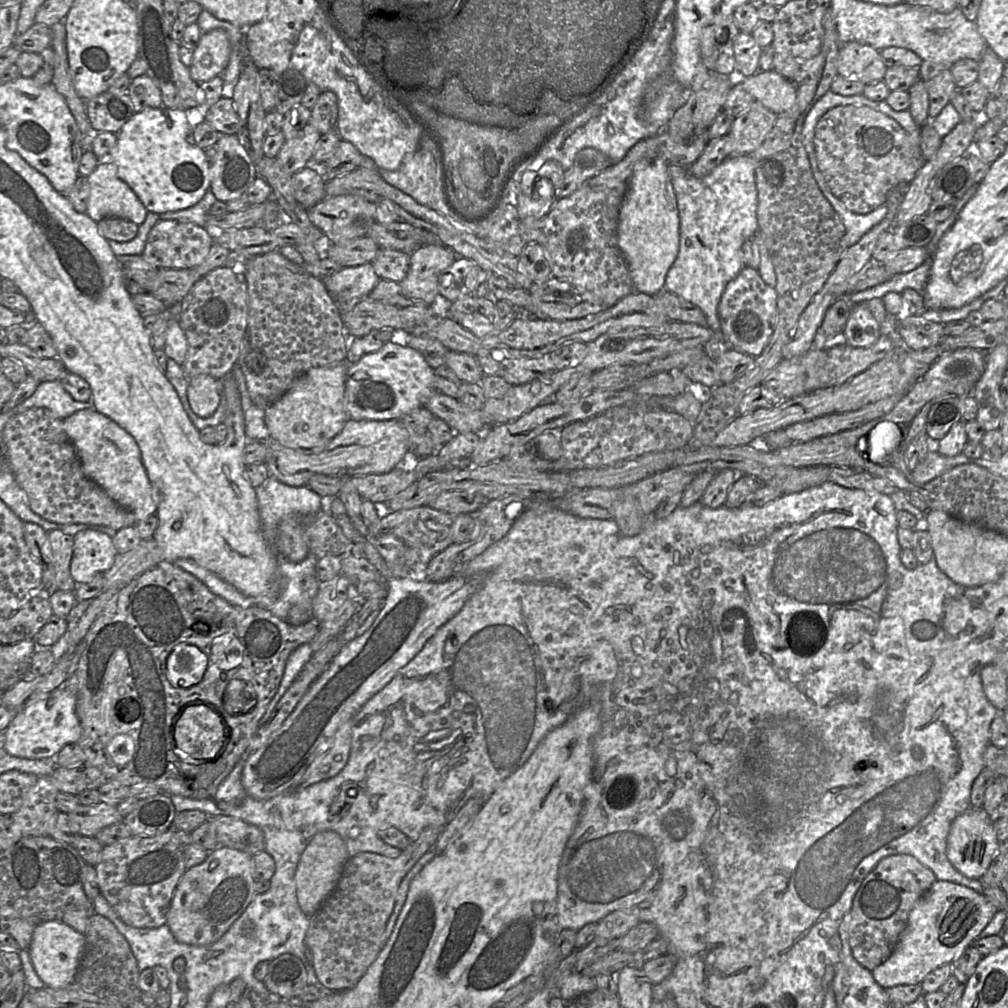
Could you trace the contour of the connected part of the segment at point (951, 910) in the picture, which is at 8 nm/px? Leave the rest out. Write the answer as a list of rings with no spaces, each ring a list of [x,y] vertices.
[[[937,879],[911,910],[892,954],[871,971],[873,978],[884,989],[921,984],[929,973],[952,963],[973,945],[997,911],[998,908],[984,894],[954,882]]]

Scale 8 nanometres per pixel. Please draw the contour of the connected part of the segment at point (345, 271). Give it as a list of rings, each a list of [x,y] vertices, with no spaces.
[[[365,263],[343,267],[321,280],[343,314],[351,310],[357,301],[367,297],[380,278],[372,263]]]

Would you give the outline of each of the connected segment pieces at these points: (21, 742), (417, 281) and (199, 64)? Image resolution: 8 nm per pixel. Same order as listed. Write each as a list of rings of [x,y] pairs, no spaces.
[[[64,682],[44,697],[31,702],[26,708],[17,712],[6,728],[4,747],[10,755],[27,759],[51,758],[65,745],[77,743],[82,729],[75,710],[76,695],[64,685]]]
[[[441,244],[422,245],[410,254],[410,267],[406,277],[399,282],[401,294],[426,304],[433,304],[439,293],[440,278],[454,262],[457,254],[449,247]]]
[[[214,28],[202,34],[189,67],[191,78],[202,83],[221,76],[229,57],[230,41],[224,29]]]

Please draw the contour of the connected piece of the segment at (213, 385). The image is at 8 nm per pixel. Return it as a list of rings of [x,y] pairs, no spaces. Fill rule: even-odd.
[[[197,375],[188,381],[187,396],[193,412],[202,418],[212,416],[222,396],[222,380]]]

